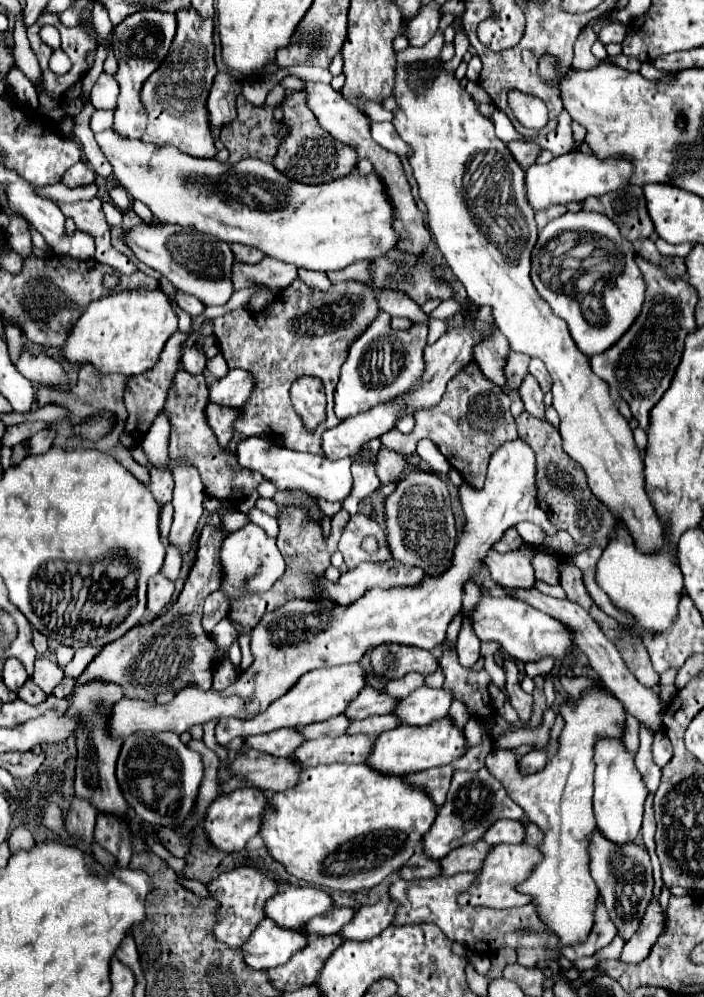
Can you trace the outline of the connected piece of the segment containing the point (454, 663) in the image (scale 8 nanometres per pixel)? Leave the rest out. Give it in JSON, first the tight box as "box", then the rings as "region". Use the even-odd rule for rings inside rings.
{"box":[440,645,494,717],"region":[[[446,645],[442,647],[440,667],[444,669],[444,675],[446,675],[444,689],[450,689],[456,699],[464,701],[472,715],[488,717],[490,713],[494,713],[492,703],[490,703],[490,695],[488,695],[490,675],[486,671],[474,673],[472,669],[462,667],[458,663],[456,649],[446,651]]]}

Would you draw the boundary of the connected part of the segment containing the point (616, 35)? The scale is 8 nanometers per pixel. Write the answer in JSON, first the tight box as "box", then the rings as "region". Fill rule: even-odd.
{"box":[598,23,626,45],"region":[[[606,23],[602,25],[598,39],[608,45],[608,43],[622,43],[622,39],[626,37],[626,25],[622,23]]]}

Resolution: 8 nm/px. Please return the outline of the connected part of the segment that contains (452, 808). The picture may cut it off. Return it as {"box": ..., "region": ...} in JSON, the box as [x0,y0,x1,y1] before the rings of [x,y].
{"box":[424,767,524,859],"region":[[[482,767],[480,771],[474,771],[474,773],[456,771],[452,785],[450,785],[450,793],[446,797],[446,803],[438,811],[434,827],[430,827],[430,831],[424,837],[424,853],[432,859],[442,859],[452,849],[458,849],[466,843],[480,841],[482,835],[486,833],[486,829],[492,827],[496,821],[522,819],[522,817],[524,817],[522,807],[518,807],[508,797],[502,783],[498,783],[498,779],[494,779],[494,775],[490,775],[490,771],[486,767]]]}

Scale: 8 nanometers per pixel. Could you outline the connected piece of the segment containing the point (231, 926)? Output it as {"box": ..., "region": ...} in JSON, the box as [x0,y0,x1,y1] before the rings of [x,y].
{"box":[208,865,278,947],"region":[[[242,865],[218,875],[214,881],[208,883],[208,889],[210,889],[210,895],[222,905],[218,911],[218,923],[214,929],[216,939],[224,941],[230,947],[242,947],[246,939],[250,939],[254,927],[258,927],[258,923],[266,917],[266,911],[264,911],[266,899],[278,893],[278,883],[268,875],[264,875],[260,869]]]}

